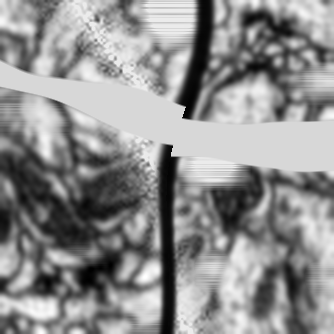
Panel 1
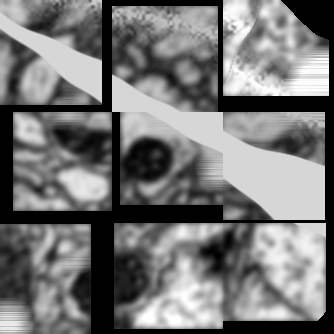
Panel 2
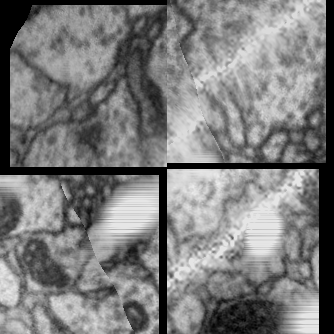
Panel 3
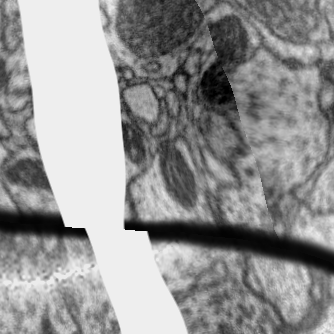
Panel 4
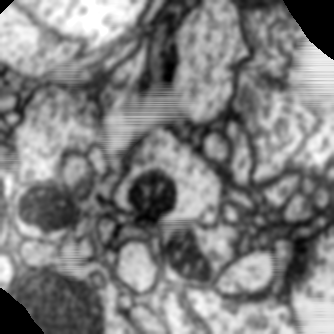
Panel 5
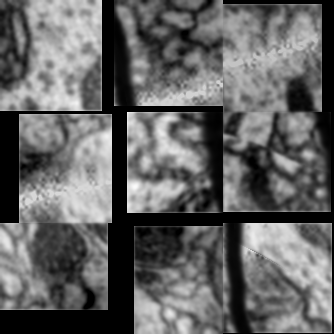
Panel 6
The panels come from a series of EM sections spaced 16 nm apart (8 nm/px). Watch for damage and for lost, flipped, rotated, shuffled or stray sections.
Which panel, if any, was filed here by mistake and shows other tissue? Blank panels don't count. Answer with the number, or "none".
1

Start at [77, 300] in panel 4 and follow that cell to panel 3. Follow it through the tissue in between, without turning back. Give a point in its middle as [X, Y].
[280, 83]

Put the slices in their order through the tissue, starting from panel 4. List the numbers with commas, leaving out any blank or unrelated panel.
4, 3, 2, 5, 6

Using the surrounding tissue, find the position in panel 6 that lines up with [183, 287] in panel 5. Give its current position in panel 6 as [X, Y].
[192, 185]

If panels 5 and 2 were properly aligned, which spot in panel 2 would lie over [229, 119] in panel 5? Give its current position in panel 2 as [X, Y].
[212, 56]

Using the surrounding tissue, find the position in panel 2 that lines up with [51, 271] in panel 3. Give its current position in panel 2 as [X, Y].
[74, 134]

